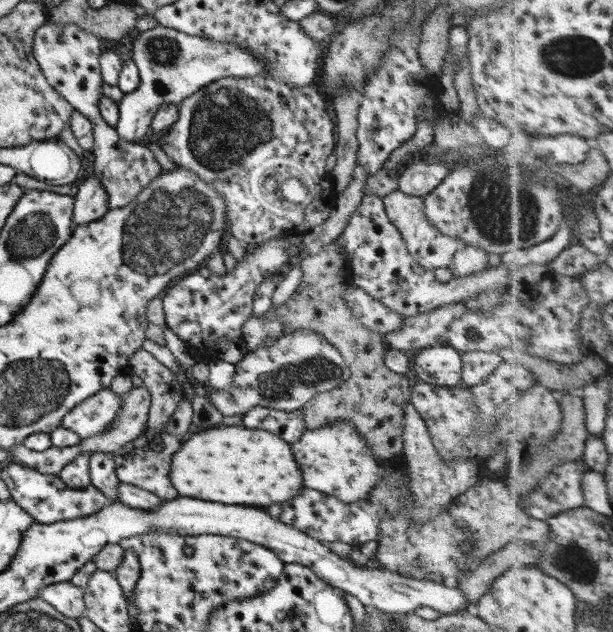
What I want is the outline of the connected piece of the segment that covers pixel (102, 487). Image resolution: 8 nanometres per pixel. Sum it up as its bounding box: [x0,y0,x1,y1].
[89,452,119,504]

